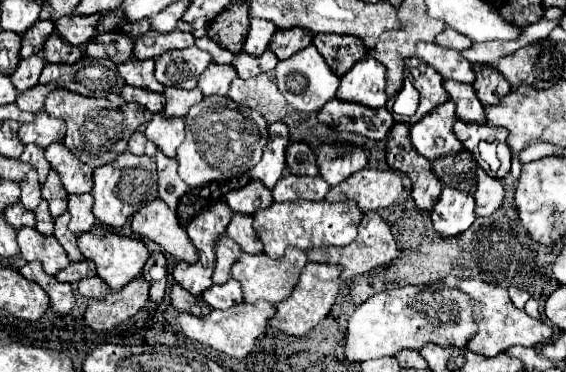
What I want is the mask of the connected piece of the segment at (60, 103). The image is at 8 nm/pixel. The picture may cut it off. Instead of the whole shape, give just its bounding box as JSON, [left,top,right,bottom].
[45,88,145,168]

